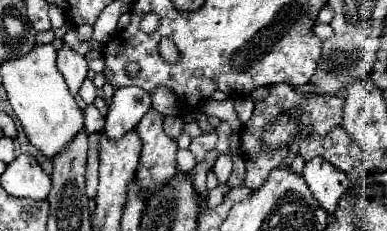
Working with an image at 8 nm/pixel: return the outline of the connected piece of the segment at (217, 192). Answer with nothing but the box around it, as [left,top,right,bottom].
[206,181,232,207]

